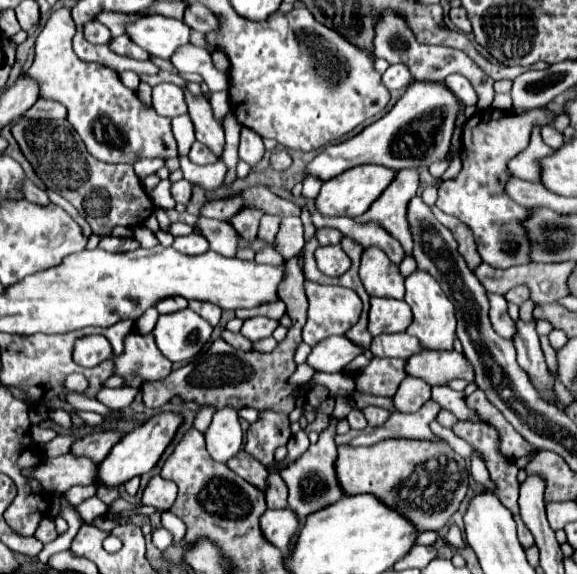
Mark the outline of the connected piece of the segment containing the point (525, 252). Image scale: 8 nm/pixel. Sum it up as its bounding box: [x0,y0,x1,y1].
[436,108,550,268]

